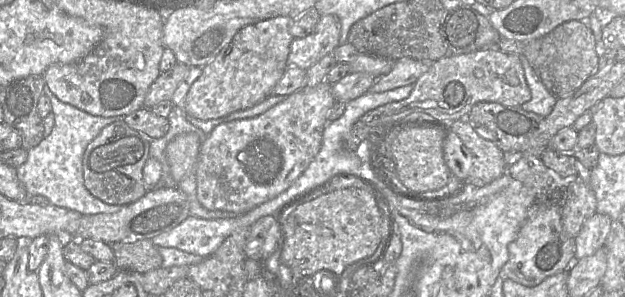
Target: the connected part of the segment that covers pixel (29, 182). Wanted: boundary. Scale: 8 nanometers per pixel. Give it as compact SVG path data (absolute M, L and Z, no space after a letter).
M45 84L43 89L51 101L55 125L52 132L37 146L28 150L27 160L17 167L17 177L28 197L43 195L55 206L74 210L82 215L115 213L121 205L110 205L93 196L84 185L83 155L88 144L109 124L123 120L123 115L101 117L91 115L70 104L60 101Z

